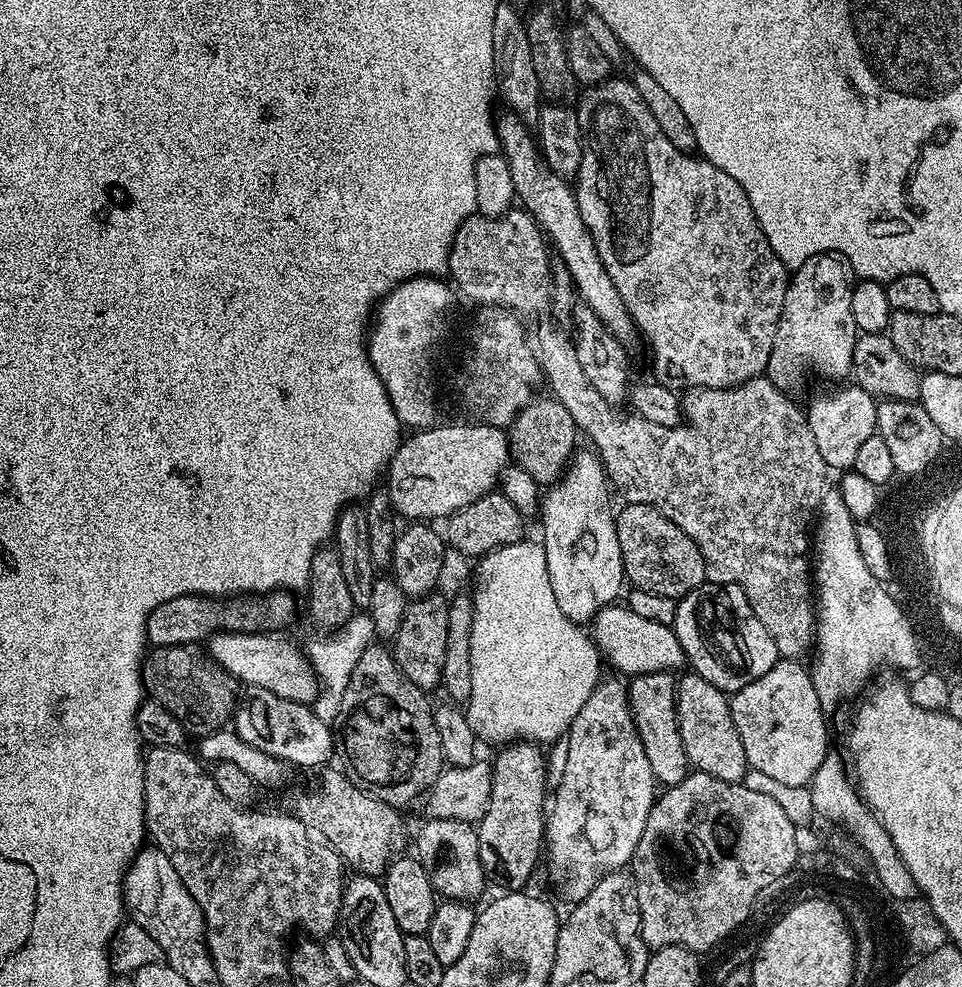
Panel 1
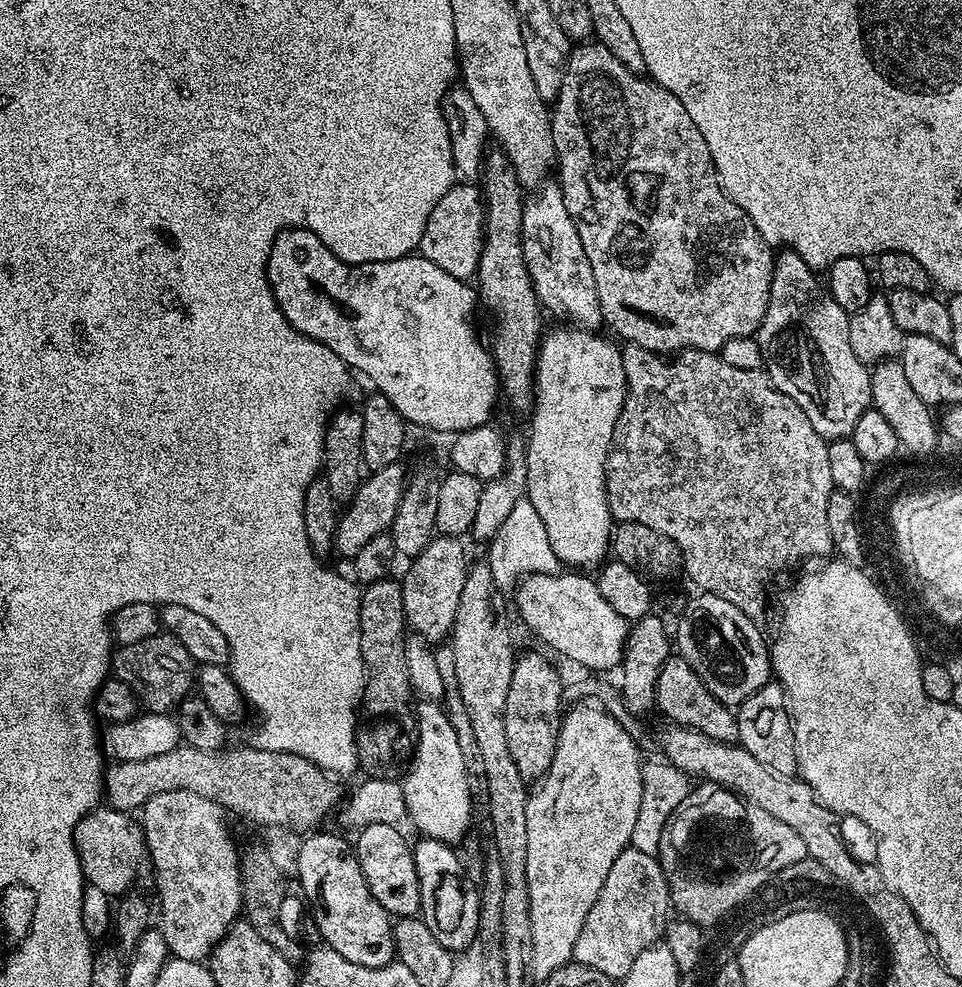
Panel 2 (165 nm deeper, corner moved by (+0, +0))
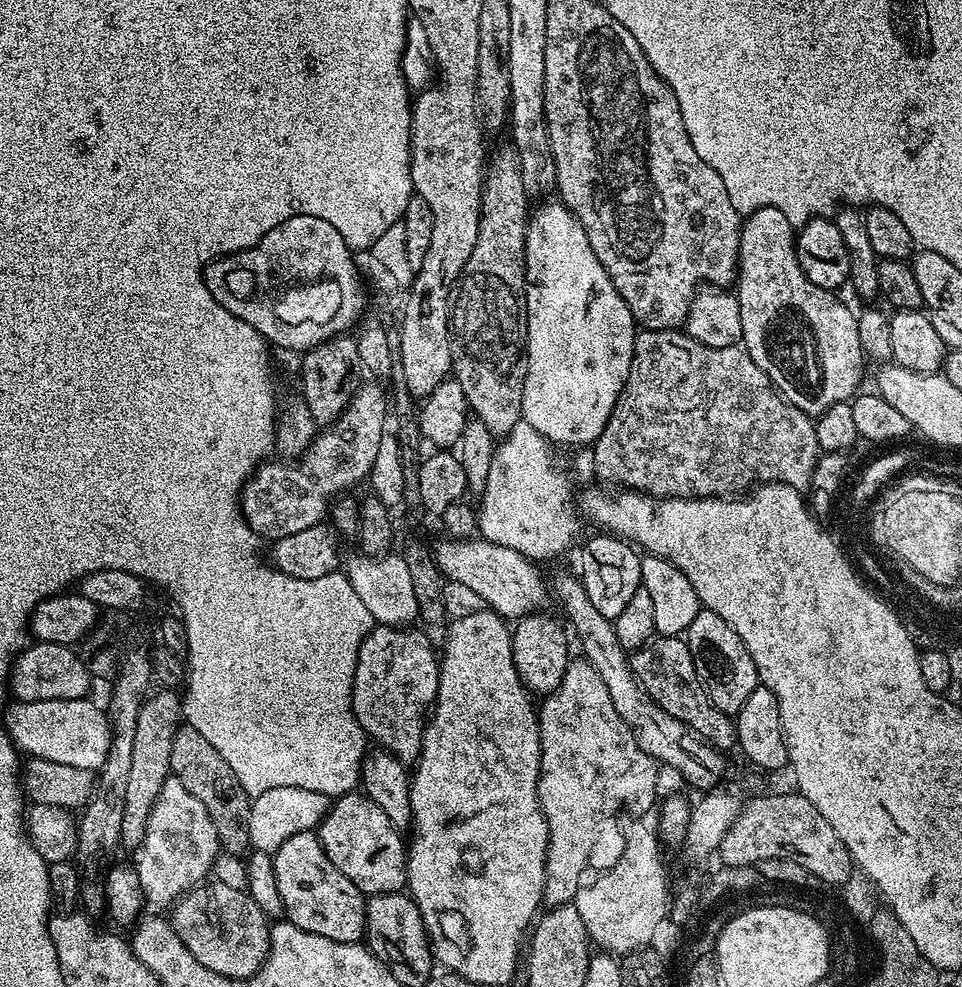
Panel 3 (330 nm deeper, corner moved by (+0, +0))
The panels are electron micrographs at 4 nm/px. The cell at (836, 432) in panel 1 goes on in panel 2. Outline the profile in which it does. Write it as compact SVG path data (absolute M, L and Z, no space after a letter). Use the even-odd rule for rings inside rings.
M784 250L775 257L770 282L770 302L755 334L754 343L760 347L764 359L763 371L767 372L772 385L782 394L794 398L809 418L814 430L824 441L831 442L851 437L858 418L869 411L872 403L872 373L869 365L863 364L850 347L848 318L850 313L842 310L838 302L829 294L823 283L816 281L817 273L797 252Z

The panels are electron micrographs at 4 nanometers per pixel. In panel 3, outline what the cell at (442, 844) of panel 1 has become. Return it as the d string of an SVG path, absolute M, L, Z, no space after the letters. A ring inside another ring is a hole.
M385 624L373 627L358 650L358 662L352 683L352 709L358 726L362 726L369 741L377 740L385 752L394 754L405 766L415 765L420 757L424 725L430 709L436 703L440 662L437 649L425 631L416 626L391 628Z

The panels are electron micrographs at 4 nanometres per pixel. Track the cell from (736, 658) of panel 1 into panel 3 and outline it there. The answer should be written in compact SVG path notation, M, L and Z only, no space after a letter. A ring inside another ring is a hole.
M701 610L686 631L686 639L696 673L708 691L710 702L723 712L740 712L742 706L746 706L746 698L750 698L758 687L754 658L750 658L750 650L746 650L742 638L738 638L731 626L718 618L718 614Z

